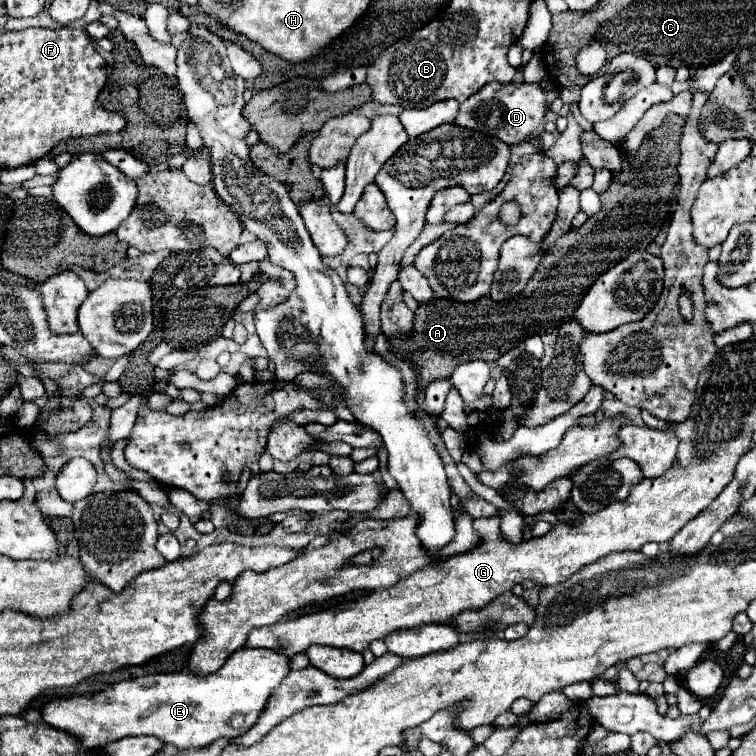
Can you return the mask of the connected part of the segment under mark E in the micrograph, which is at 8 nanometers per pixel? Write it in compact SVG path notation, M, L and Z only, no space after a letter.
M238 648L226 664L212 674L194 672L168 672L168 674L148 674L134 680L122 680L112 686L102 688L94 696L74 696L74 698L54 698L42 704L42 720L54 728L72 732L82 738L84 748L98 748L110 740L120 740L126 736L156 736L166 744L174 744L178 750L204 748L218 738L234 738L250 730L258 716L262 714L270 694L288 674L288 658L280 652L266 648Z

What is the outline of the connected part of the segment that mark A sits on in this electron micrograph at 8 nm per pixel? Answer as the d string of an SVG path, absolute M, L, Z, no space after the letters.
M670 114L664 118L660 128L644 138L632 168L628 168L624 160L624 170L612 178L608 192L600 196L600 212L590 216L584 226L568 230L550 246L550 250L542 256L530 284L520 296L514 296L510 302L494 302L490 296L484 296L468 304L440 298L420 304L410 342L390 340L400 358L418 364L418 386L426 388L432 380L450 378L452 370L462 362L496 362L504 352L516 348L522 340L560 328L574 318L582 296L598 280L598 276L608 270L608 266L626 260L636 250L648 248L658 232L666 230L676 208L676 164L680 160L678 142L682 128L684 118Z

